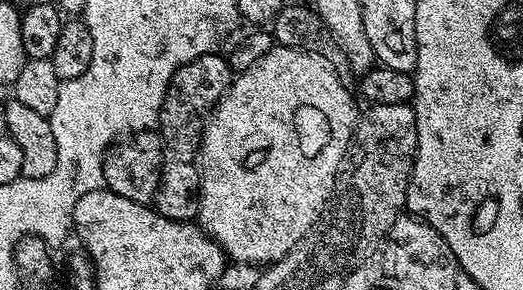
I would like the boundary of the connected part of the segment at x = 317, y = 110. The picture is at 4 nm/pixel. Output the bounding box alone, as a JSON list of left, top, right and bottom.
[197,45,360,265]

